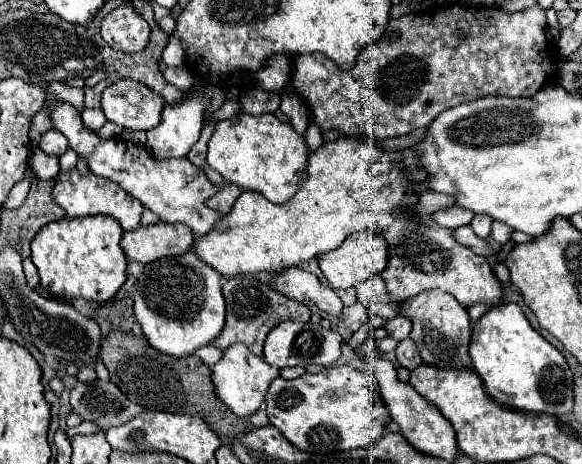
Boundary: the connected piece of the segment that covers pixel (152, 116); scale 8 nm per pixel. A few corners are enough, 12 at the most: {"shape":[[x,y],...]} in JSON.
{"shape":[[121,78],[101,94],[109,122],[127,130],[159,124],[163,100]]}

